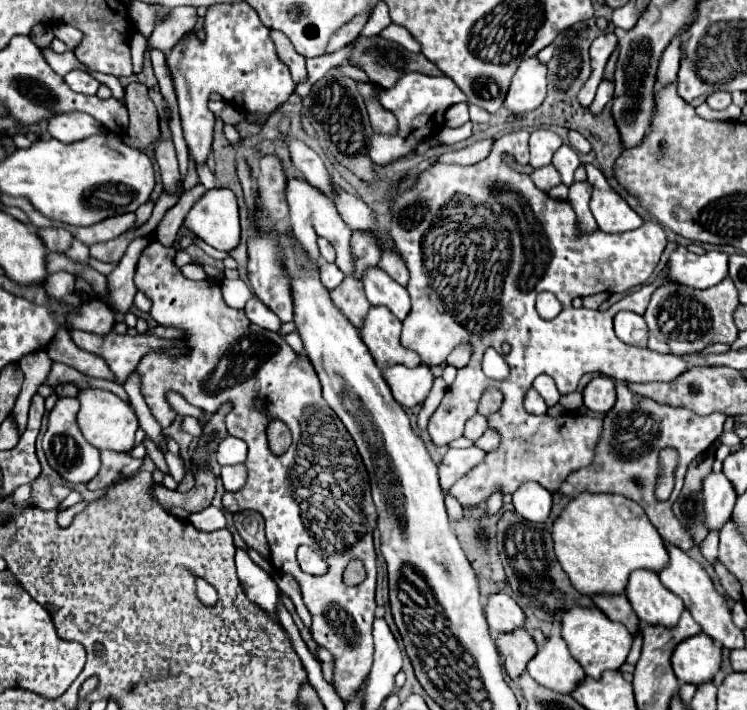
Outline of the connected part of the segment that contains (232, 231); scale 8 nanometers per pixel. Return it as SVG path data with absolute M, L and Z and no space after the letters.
M229 188L207 190L189 210L183 224L209 246L233 250L239 244L239 212L235 194Z

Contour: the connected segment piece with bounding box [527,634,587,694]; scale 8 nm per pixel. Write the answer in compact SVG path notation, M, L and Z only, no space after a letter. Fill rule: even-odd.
M559 634L547 638L545 646L527 664L527 672L541 686L559 694L571 694L587 678L581 664L573 660Z

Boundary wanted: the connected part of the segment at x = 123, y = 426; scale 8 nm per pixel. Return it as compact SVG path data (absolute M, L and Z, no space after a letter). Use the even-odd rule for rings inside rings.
M85 388L79 390L77 394L81 408L79 408L79 428L85 436L85 440L95 446L97 450L115 450L115 452L127 452L133 448L133 438L135 432L139 428L137 416L133 414L133 410L113 392L109 390L97 390L97 388Z

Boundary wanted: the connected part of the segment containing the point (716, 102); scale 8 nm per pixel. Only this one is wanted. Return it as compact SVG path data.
M715 92L707 98L707 104L713 108L713 110L725 110L729 104L731 104L731 94L729 92Z

